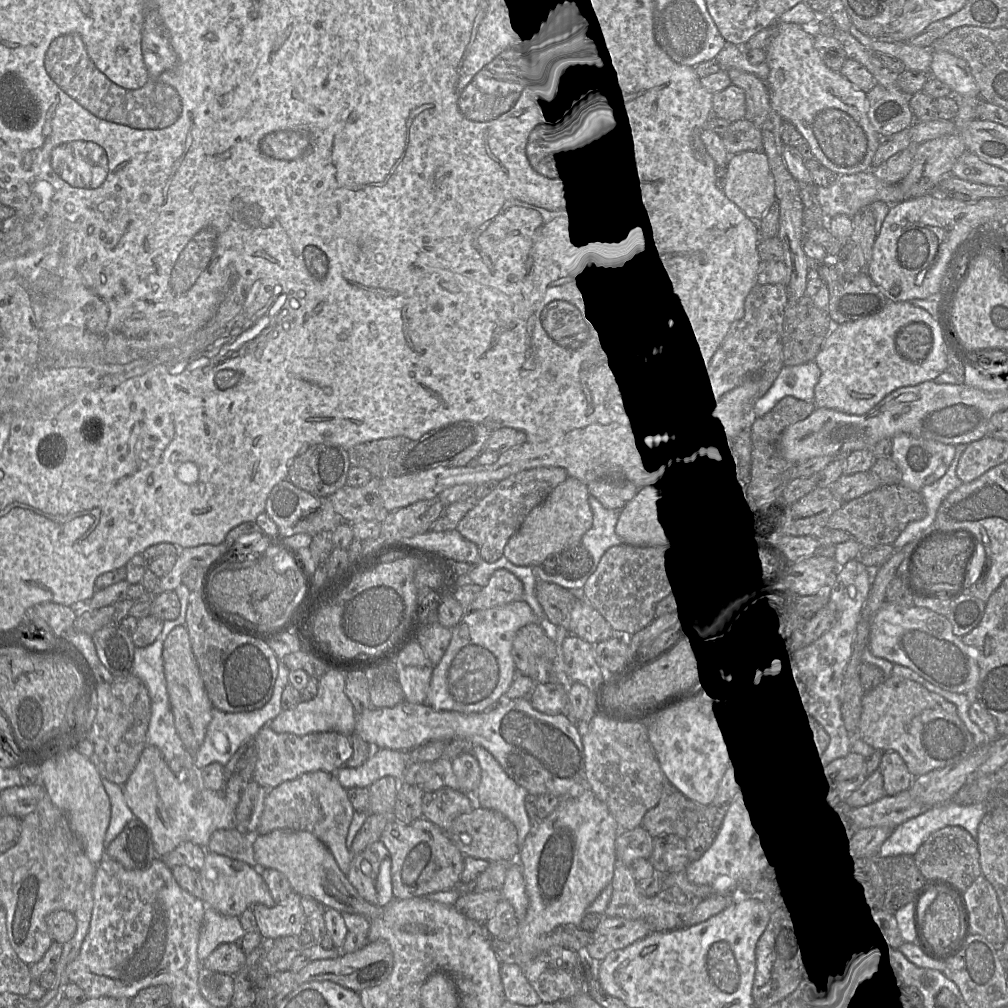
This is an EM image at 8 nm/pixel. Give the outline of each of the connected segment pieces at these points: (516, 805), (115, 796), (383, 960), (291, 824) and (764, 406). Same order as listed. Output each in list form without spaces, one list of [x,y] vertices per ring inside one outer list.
[[[474,746],[470,752],[478,761],[481,770],[481,780],[477,790],[472,794],[476,806],[492,809],[500,812],[508,818],[516,827],[518,834],[518,845],[521,849],[526,837],[531,831],[530,820],[525,811],[525,797],[528,792],[517,785],[502,769],[498,761],[483,747]]]
[[[104,778],[102,784],[111,802],[111,819],[104,839],[104,845],[107,848],[135,816],[126,803],[123,785],[115,784]]]
[[[385,941],[368,943],[364,948],[349,954],[340,954],[334,959],[311,961],[296,973],[296,986],[312,981],[331,981],[355,992],[374,987],[384,982],[393,970],[393,953]]]
[[[307,773],[268,791],[255,835],[265,835],[273,830],[310,832],[327,847],[346,875],[352,859],[351,851],[346,847],[346,838],[354,812],[347,790],[340,785],[334,773]]]
[[[814,361],[796,366],[783,366],[768,392],[755,402],[755,417],[764,416],[786,396],[814,402],[814,389],[820,376],[821,371]]]

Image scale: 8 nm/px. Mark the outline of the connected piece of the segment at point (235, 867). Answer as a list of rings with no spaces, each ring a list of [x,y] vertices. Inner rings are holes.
[[[207,851],[204,866],[199,871],[204,891],[203,901],[206,906],[213,908],[222,915],[239,916],[254,904],[272,907],[274,902],[259,868],[249,864]]]

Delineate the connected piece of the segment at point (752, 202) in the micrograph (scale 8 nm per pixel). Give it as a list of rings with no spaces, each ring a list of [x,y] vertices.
[[[744,151],[729,158],[724,171],[724,193],[749,219],[761,222],[769,207],[776,202],[774,177],[764,151]]]

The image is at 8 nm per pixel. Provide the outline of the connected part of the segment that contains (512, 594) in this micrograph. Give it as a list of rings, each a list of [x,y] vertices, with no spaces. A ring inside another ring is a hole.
[[[499,569],[481,589],[468,611],[485,610],[523,601],[524,588],[520,580],[507,570]]]

